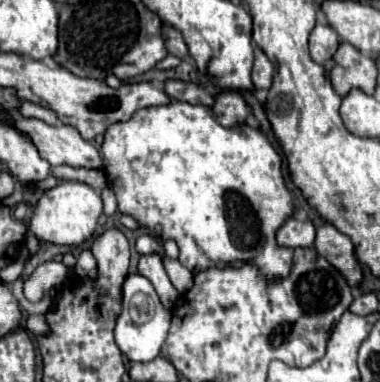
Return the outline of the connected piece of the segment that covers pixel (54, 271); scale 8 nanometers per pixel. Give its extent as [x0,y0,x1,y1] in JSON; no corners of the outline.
[24,261,68,303]

